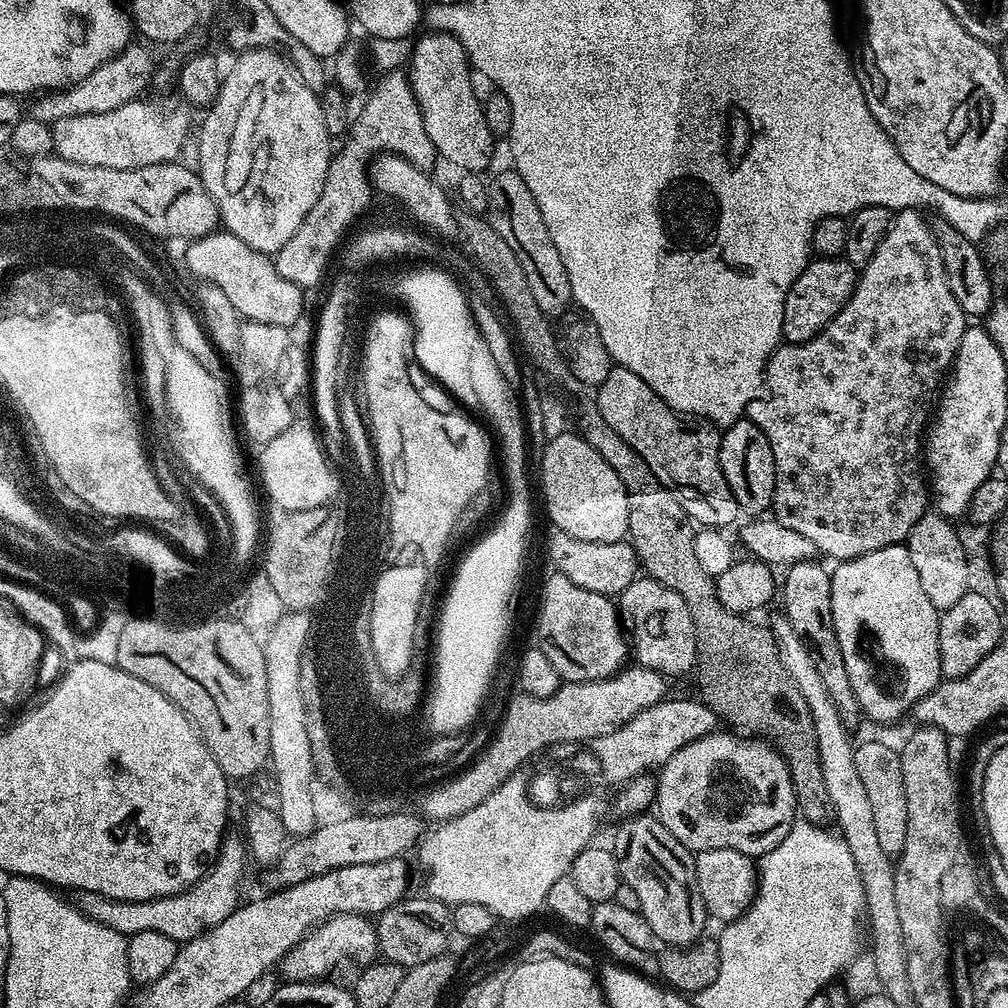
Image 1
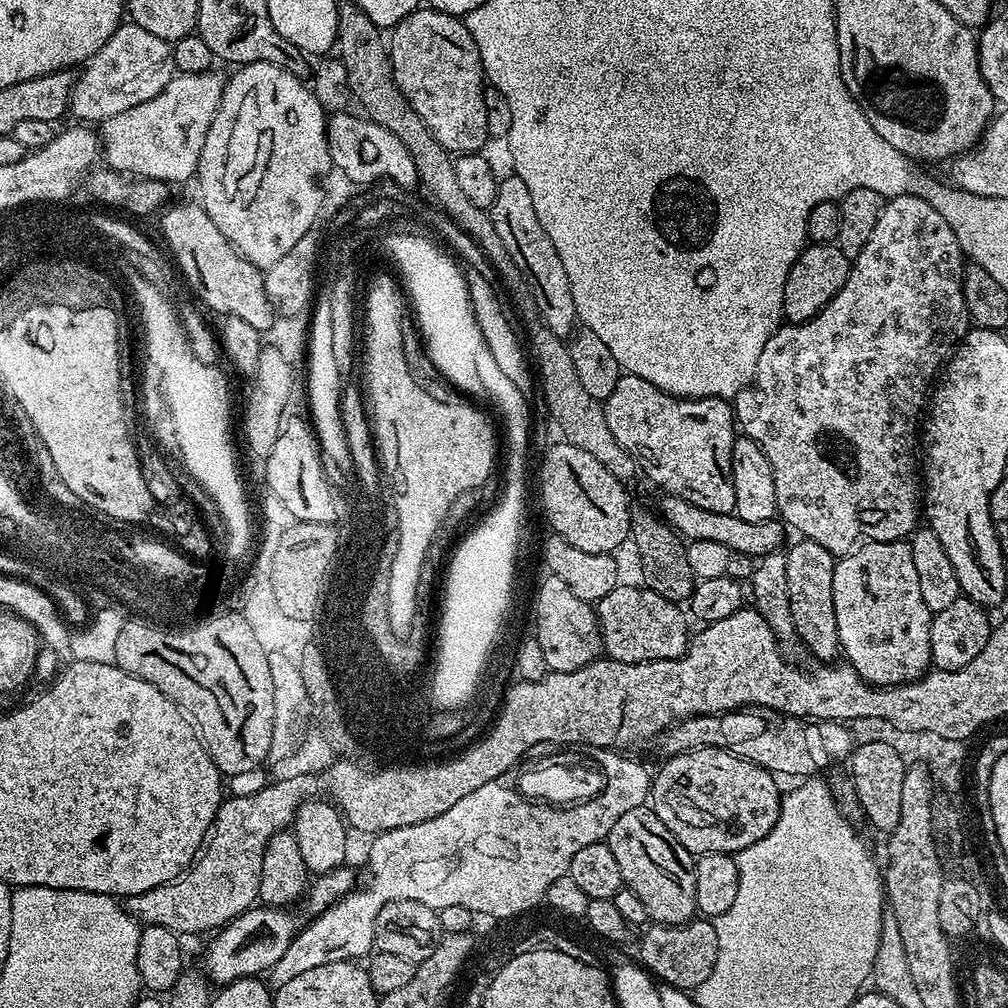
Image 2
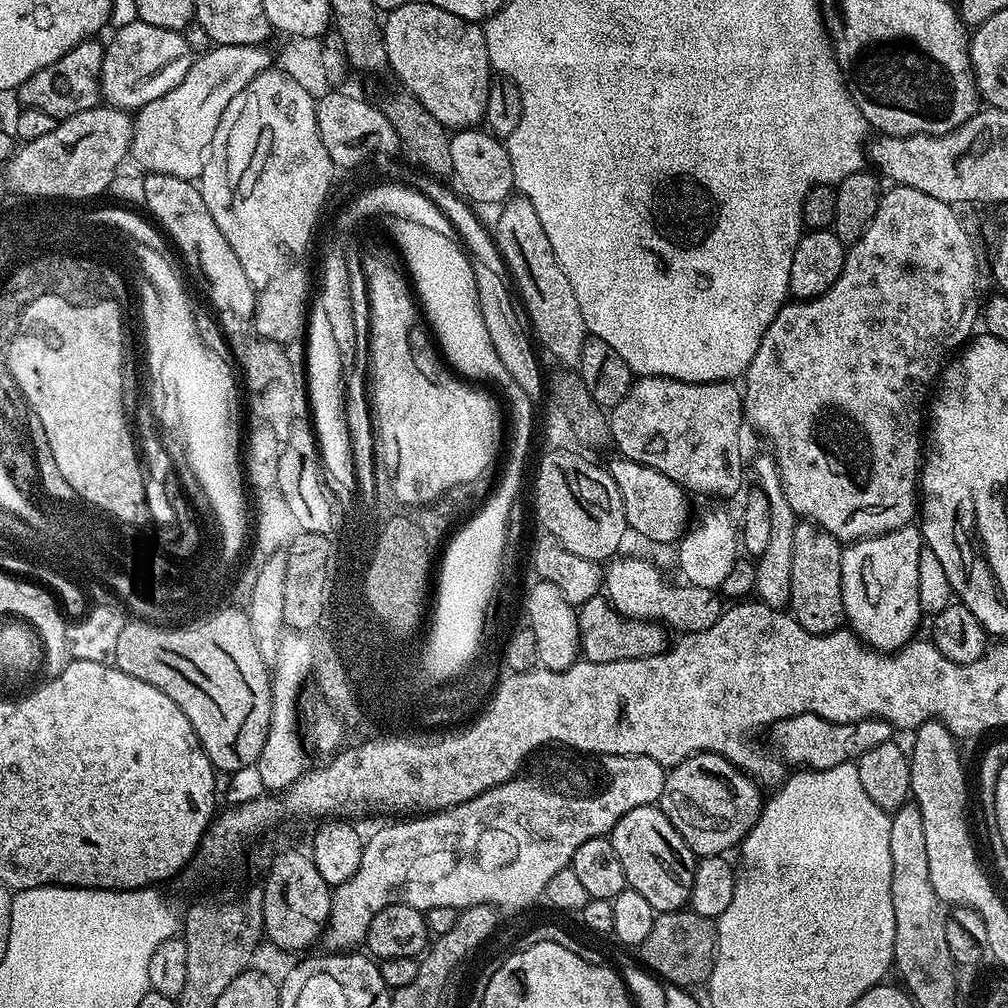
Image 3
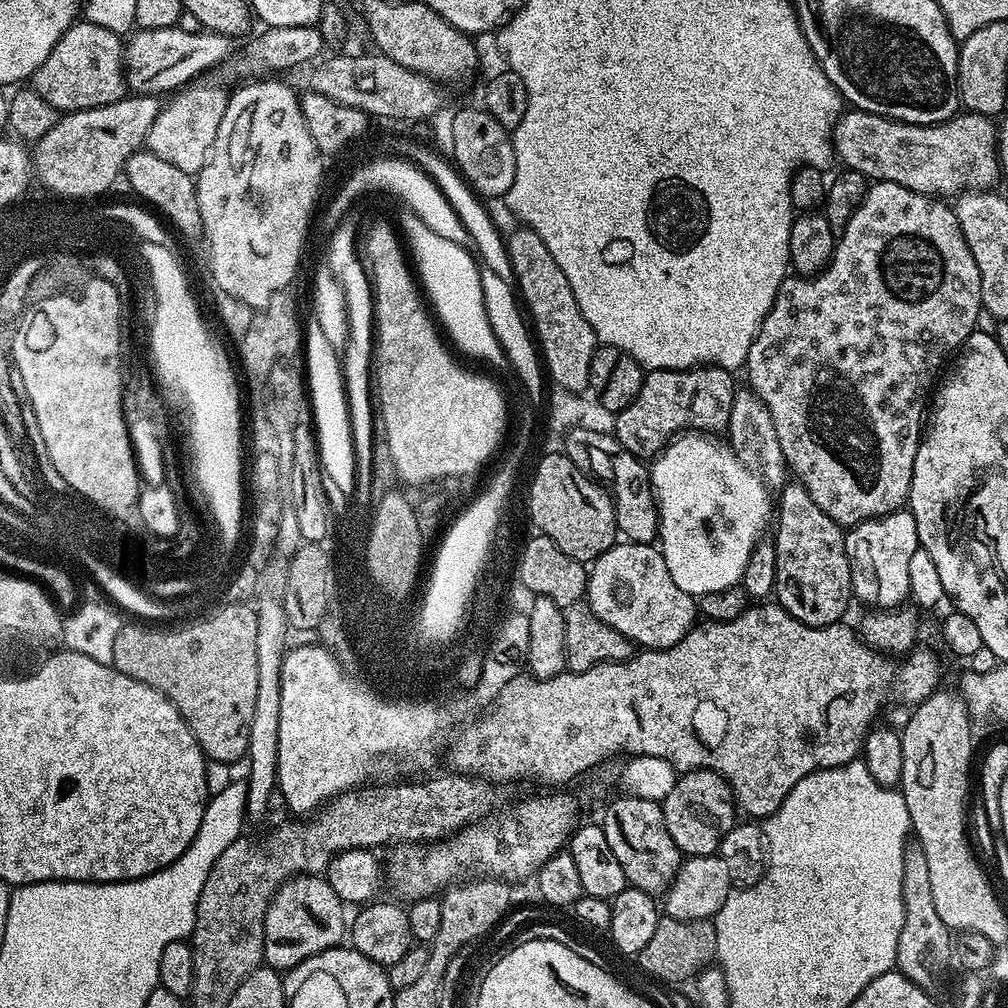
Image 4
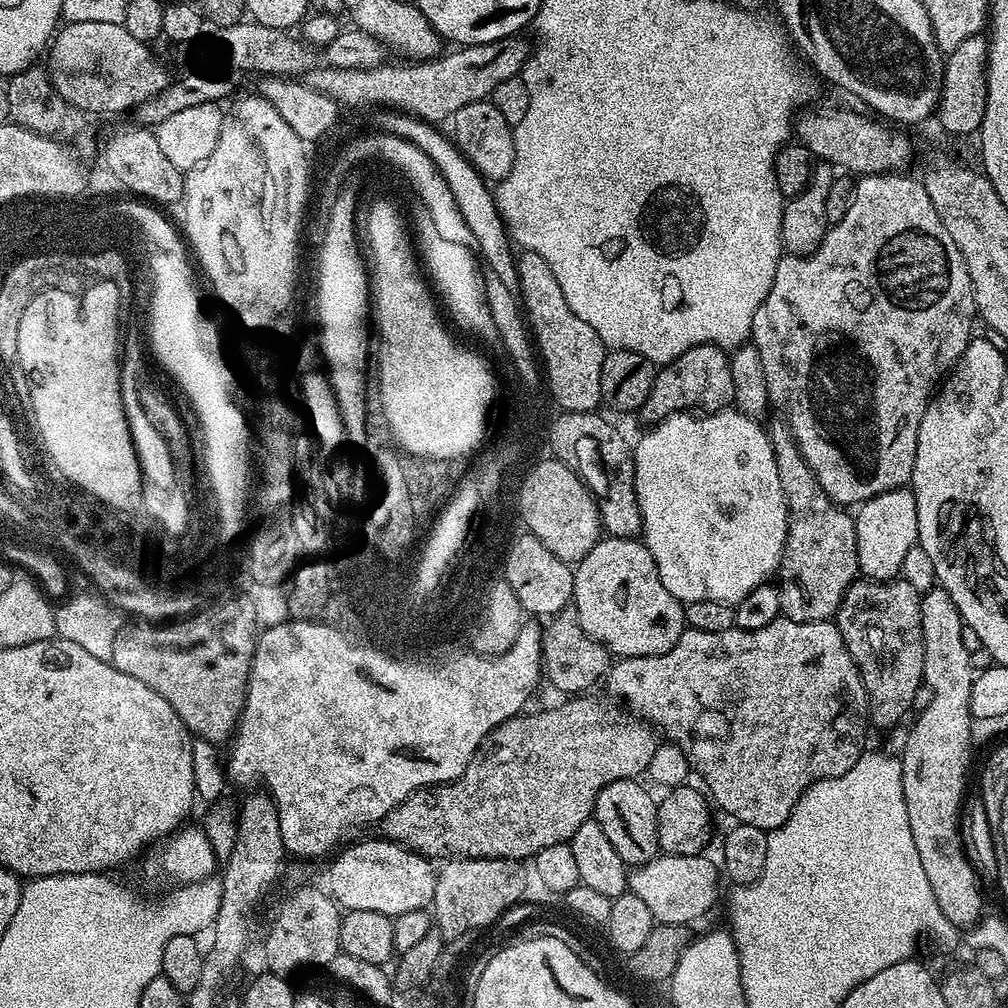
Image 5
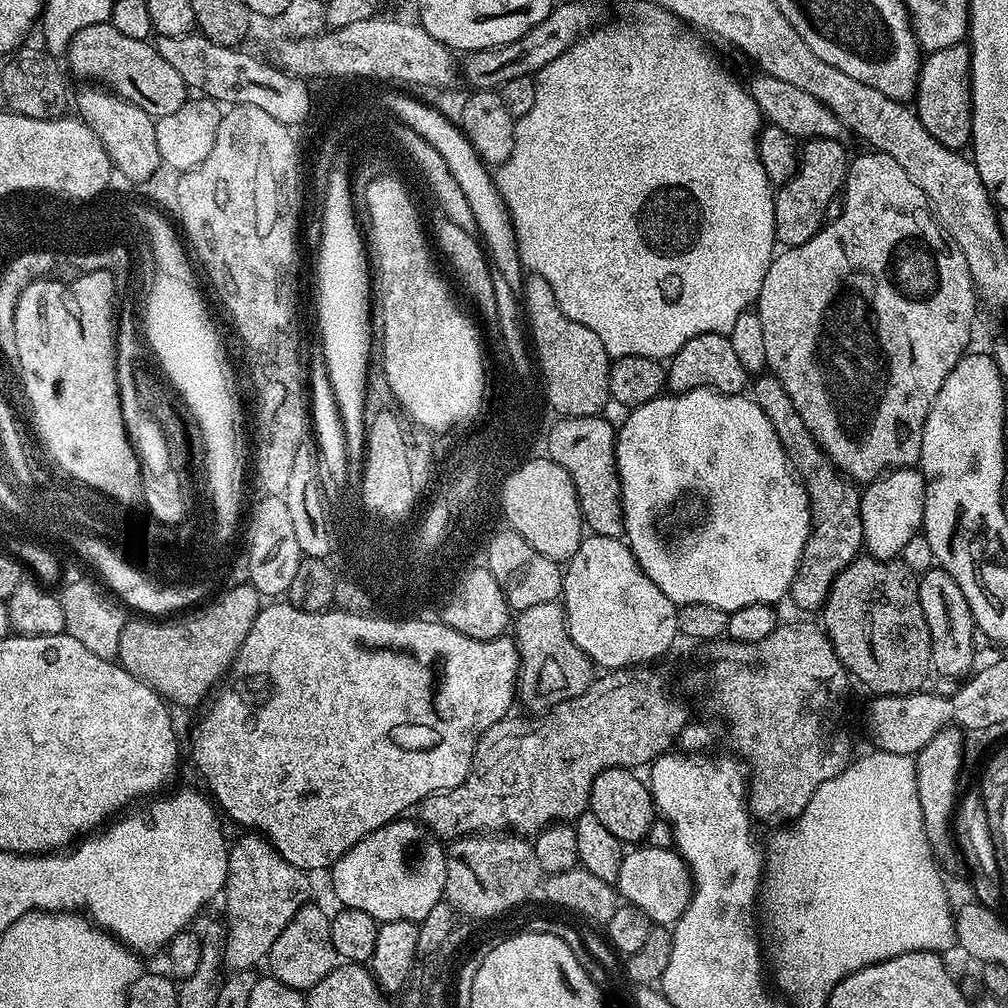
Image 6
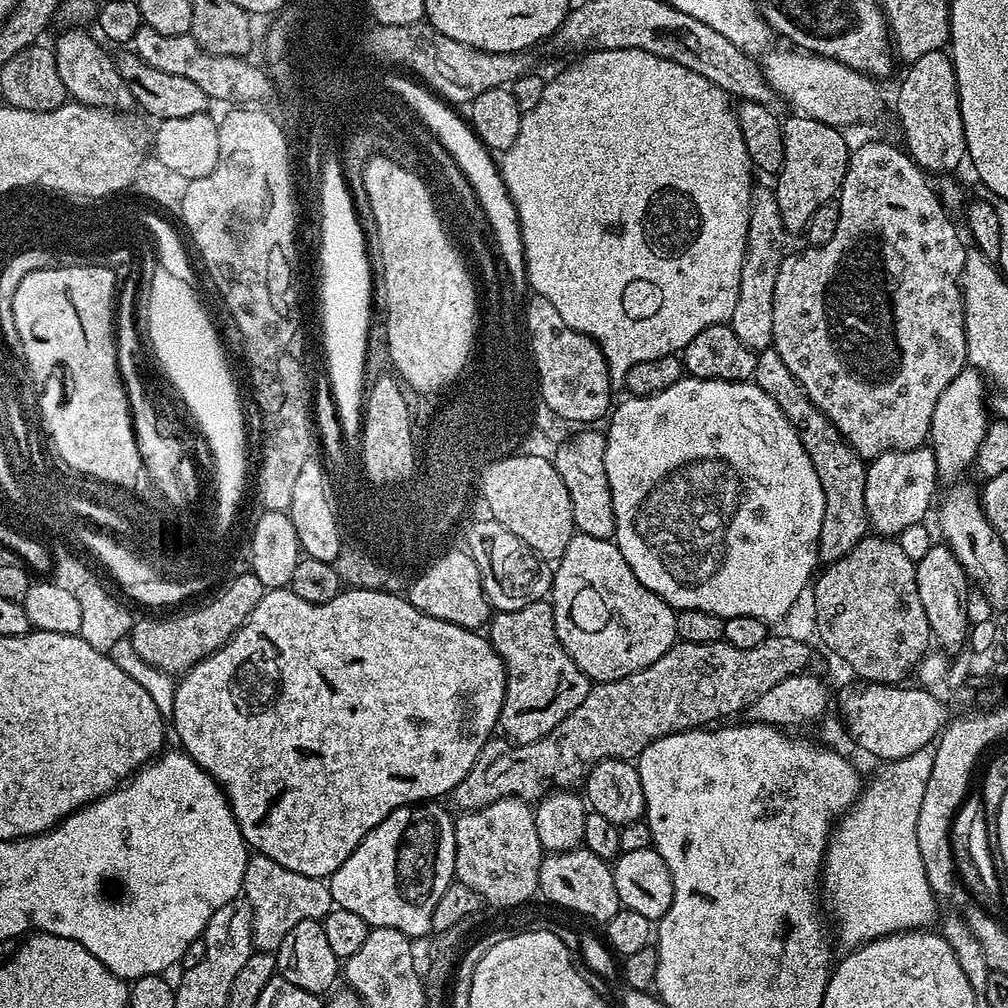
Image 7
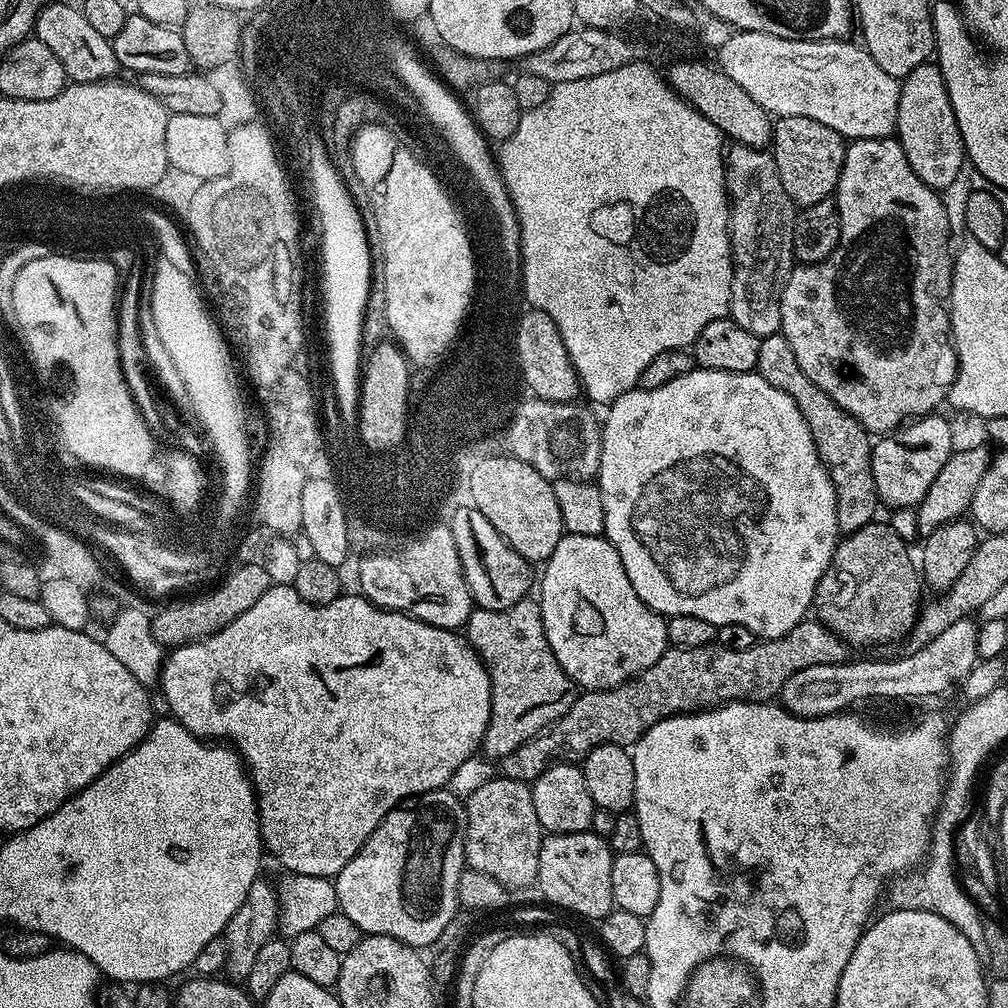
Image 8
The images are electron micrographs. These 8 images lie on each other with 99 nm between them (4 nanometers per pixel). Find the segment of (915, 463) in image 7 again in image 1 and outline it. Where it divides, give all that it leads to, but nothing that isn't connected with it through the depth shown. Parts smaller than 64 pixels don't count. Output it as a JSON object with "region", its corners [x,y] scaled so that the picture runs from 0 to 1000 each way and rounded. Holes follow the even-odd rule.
{"region":[[[900,539],[884,540],[875,546],[867,546],[855,550],[846,556],[838,556],[830,559],[824,564],[825,580],[823,581],[823,605],[827,613],[827,625],[831,629],[831,641],[835,641],[835,653],[839,656],[839,669],[843,673],[843,681],[853,697],[853,705],[859,711],[870,714],[873,718],[885,718],[888,714],[893,714],[897,709],[904,707],[910,696],[923,685],[927,685],[933,678],[933,646],[931,645],[931,621],[933,620],[933,607],[919,593],[919,585],[915,585],[915,576],[911,574],[911,565],[907,565],[907,558],[903,558],[903,546]]]}

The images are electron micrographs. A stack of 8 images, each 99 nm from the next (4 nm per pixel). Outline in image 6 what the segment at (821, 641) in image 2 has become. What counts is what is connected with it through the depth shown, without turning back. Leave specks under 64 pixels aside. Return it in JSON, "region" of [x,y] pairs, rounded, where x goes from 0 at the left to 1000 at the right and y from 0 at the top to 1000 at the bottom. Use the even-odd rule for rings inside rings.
{"region":[[[754,371],[745,378],[744,392],[748,400],[756,403],[760,415],[772,431],[794,479],[802,488],[802,497],[806,507],[806,529],[802,532],[800,542],[796,546],[796,554],[792,558],[792,565],[788,569],[788,577],[784,588],[794,603],[816,604],[819,593],[823,589],[823,581],[827,581],[827,573],[843,562],[843,558],[854,551],[857,544],[855,530],[855,514],[853,513],[854,485],[842,476],[824,454],[813,445],[813,439],[804,431],[800,419],[796,419],[796,411],[784,399],[784,391],[765,371]]]}

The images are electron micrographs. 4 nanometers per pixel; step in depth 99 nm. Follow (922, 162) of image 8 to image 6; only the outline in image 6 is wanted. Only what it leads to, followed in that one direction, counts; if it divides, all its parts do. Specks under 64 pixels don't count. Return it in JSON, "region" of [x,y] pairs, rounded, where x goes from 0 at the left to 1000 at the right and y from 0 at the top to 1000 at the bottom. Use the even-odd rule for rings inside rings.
{"region":[[[953,42],[946,46],[938,46],[938,50],[922,52],[916,57],[913,65],[913,76],[909,82],[907,110],[910,117],[919,125],[919,129],[935,145],[955,148],[964,137],[964,54],[959,43]]]}

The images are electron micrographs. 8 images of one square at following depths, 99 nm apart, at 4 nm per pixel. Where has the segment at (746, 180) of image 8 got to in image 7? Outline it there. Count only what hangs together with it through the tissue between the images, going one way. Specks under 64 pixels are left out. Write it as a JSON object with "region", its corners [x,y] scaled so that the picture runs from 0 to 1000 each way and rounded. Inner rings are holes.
{"region":[[[751,186],[746,195],[746,211],[742,221],[742,243],[736,260],[736,272],[732,280],[732,300],[728,304],[724,323],[732,331],[732,339],[745,349],[758,349],[766,344],[768,331],[768,280],[772,278],[772,268],[776,249],[770,242],[780,237],[776,212],[772,208],[769,189]]]}

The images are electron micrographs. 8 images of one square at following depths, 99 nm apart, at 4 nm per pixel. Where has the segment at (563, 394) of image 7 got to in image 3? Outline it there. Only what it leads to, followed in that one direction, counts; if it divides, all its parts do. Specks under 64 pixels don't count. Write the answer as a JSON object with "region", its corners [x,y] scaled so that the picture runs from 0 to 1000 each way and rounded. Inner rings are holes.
{"region":[[[512,192],[500,199],[495,210],[492,228],[490,226],[492,245],[503,269],[508,269],[512,277],[510,286],[512,290],[516,289],[520,297],[523,316],[534,324],[537,333],[540,333],[540,340],[552,352],[560,354],[560,357],[570,357],[575,337],[581,332],[579,316],[573,308],[573,296],[569,296],[569,284],[565,284],[562,272],[558,272],[550,256],[550,248],[546,248],[546,236],[542,236],[542,228],[538,228],[538,220],[534,220],[530,204],[526,204],[521,194]]]}

